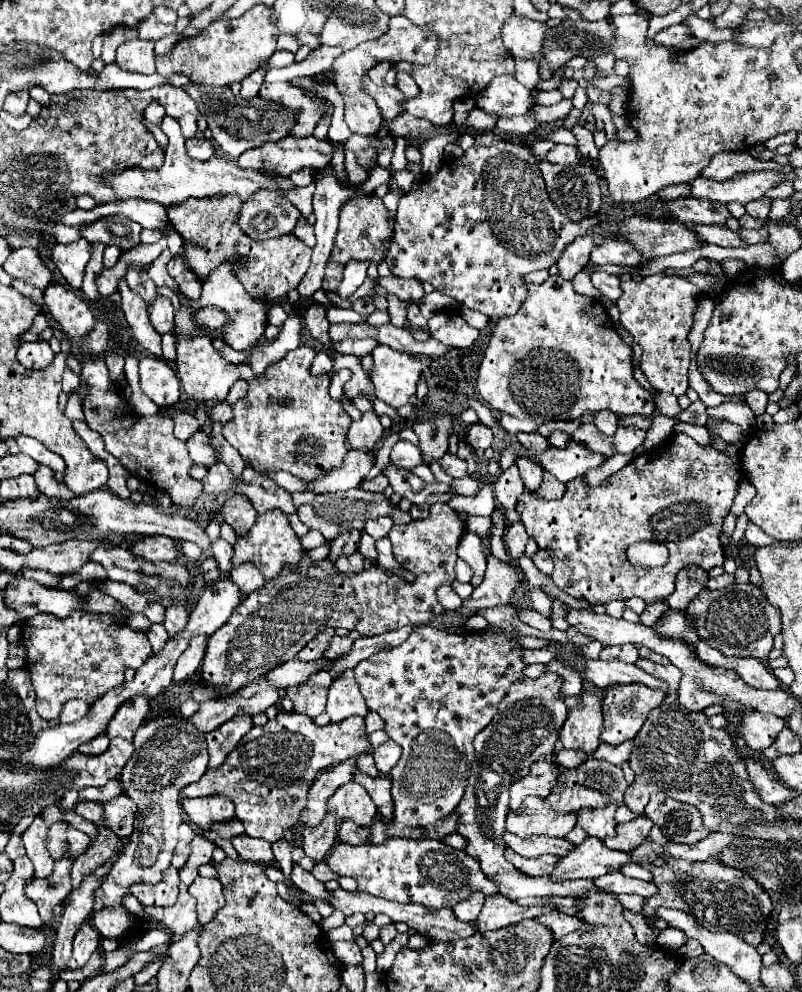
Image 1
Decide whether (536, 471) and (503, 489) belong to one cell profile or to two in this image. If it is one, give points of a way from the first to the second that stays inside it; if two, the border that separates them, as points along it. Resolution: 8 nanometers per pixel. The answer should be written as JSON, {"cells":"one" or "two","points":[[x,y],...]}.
{"cells":"two","points":[[515,463],[516,466],[518,466],[520,476],[524,481],[525,491]]}

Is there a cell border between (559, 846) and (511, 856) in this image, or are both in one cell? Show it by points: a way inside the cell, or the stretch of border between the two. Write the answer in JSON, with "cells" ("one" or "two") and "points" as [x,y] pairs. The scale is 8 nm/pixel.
{"cells":"two","points":[[507,847],[512,848],[514,852],[523,857],[537,858],[543,855],[556,855],[559,857]]}

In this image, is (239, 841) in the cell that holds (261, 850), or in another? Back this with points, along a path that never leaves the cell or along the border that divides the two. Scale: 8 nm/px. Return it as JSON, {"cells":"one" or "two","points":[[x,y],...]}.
{"cells":"one","points":[[249,845]]}

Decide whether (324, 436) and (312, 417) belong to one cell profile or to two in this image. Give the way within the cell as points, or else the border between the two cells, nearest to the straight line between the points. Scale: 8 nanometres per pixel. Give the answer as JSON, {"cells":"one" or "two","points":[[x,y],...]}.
{"cells":"one","points":[[315,427]]}

